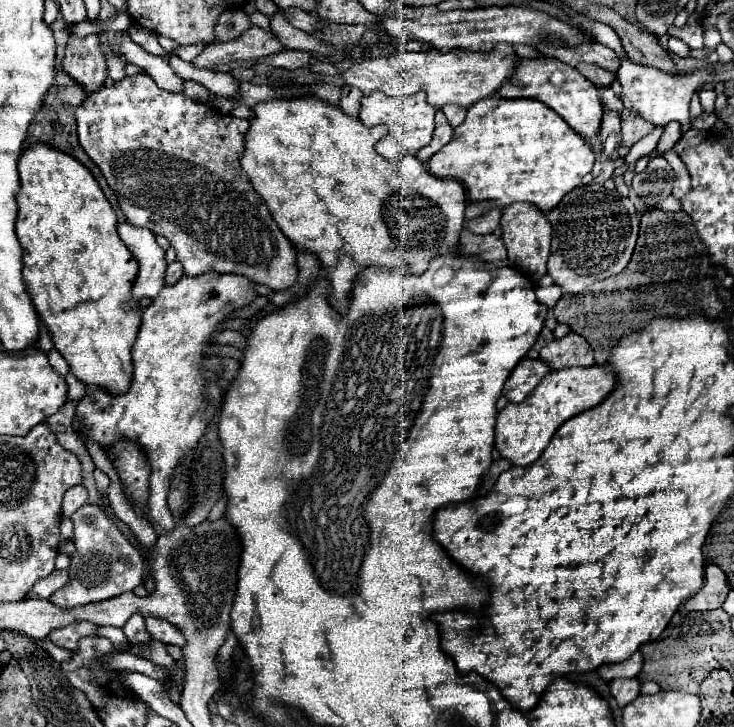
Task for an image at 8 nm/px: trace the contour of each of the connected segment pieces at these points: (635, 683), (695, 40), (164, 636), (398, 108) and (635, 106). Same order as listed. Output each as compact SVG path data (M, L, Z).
M615 679L611 681L611 695L617 699L619 707L629 705L639 695L639 679Z
M695 23L695 25L683 25L681 29L677 29L675 25L671 25L669 29L667 29L667 35L673 35L673 37L677 37L677 39L681 39L681 41L685 41L691 49L701 49L703 47L703 29Z
M145 617L145 629L149 631L149 635L161 643L167 643L167 645L179 645L183 647L185 645L185 637L165 619L159 619L159 617Z
M375 91L369 97L361 99L361 113L359 119L365 127L373 127L379 123L385 123L389 127L387 135L379 139L377 143L377 153L383 155L385 159L391 161L399 161L403 155L415 155L421 147L425 147L431 137L433 137L433 117L435 117L437 109L431 107L425 99L425 93L415 93L411 97L387 97L381 91Z
M563 7L563 11L567 11L571 15L573 21L577 23L583 23L593 35L595 35L595 41L611 47L613 51L617 51L617 57L621 59L621 67L617 71L617 81L621 83L623 91L621 91L621 101L623 105L641 115L645 121L653 123L653 125L667 125L669 121L679 121L681 125L687 123L687 117L689 117L689 101L695 93L699 93L707 83L711 83L715 79L713 73L709 73L707 69L695 69L691 73L679 73L679 75L671 75L671 73L665 73L665 71L659 71L655 67L645 67L645 65L635 65L629 61L629 57L625 57L625 49L621 45L621 39L617 37L617 33L611 29L611 27L605 27L603 23L599 21L593 21L589 17L583 17L567 7Z

